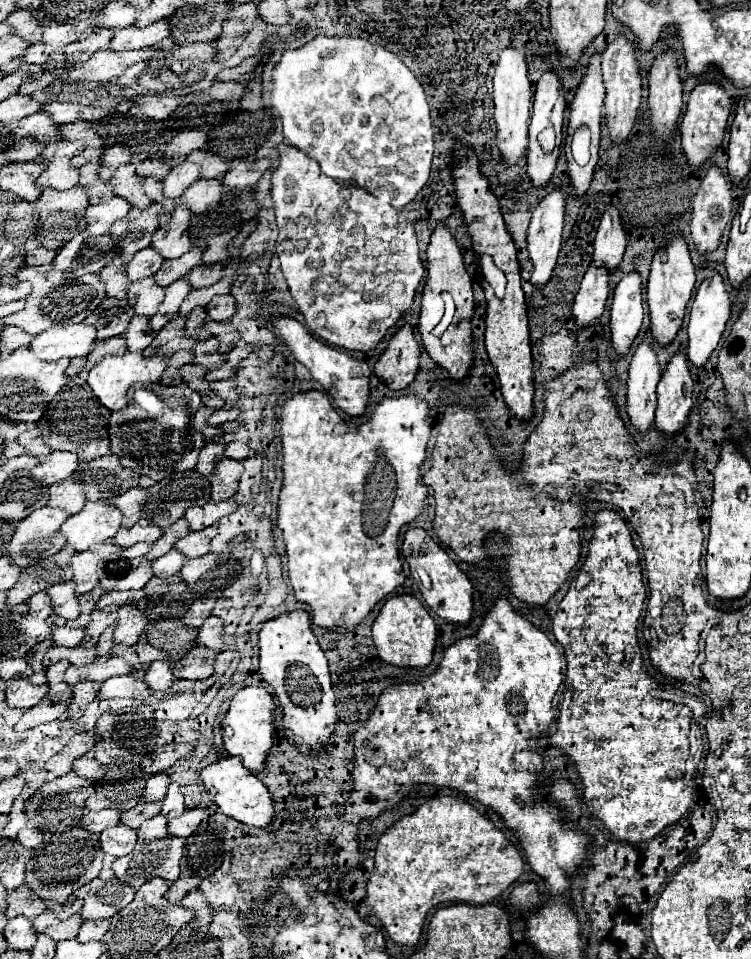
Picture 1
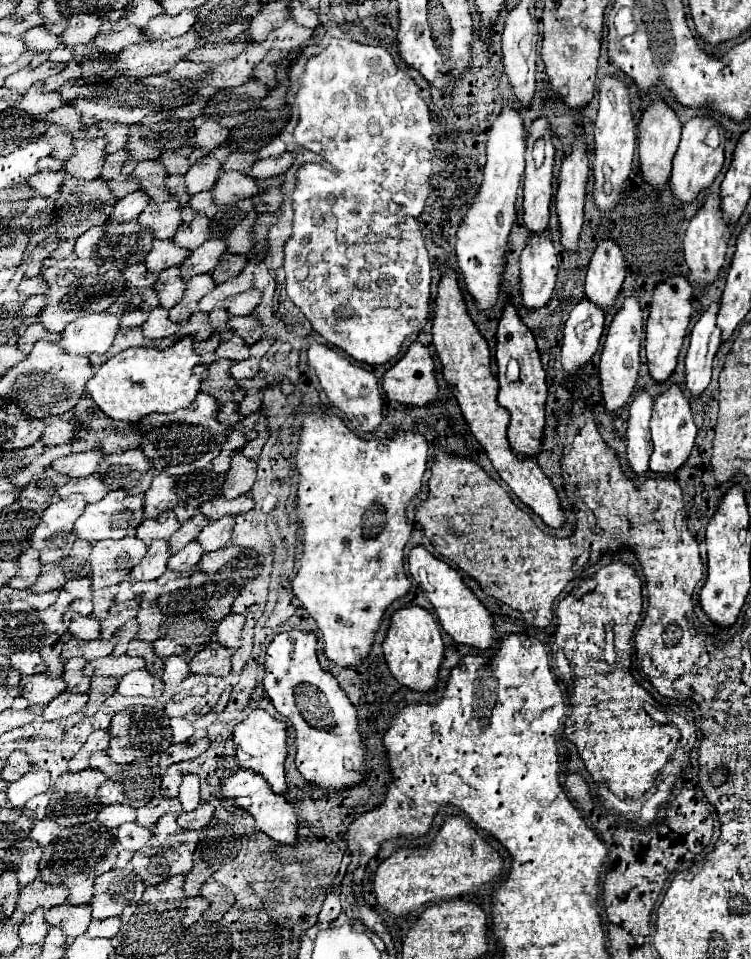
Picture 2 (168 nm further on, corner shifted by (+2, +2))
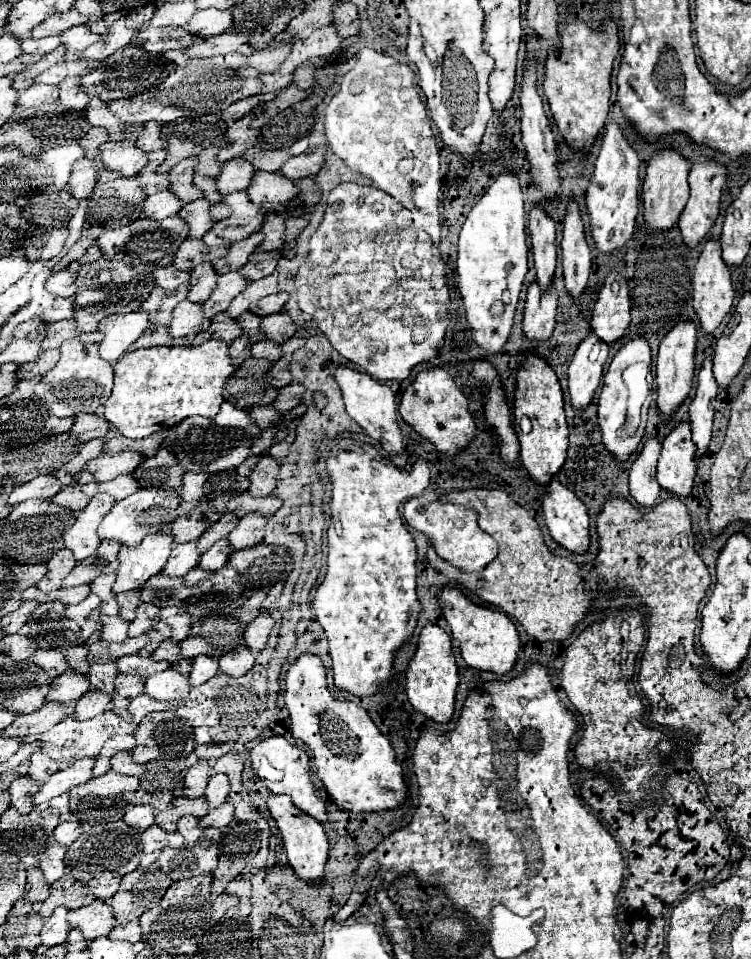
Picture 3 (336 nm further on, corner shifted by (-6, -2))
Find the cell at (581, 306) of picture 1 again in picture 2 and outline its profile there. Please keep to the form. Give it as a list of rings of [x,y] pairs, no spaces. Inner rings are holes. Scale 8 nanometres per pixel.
[[[582,297],[572,309],[562,337],[562,367],[566,373],[580,369],[598,349],[604,331],[604,311],[590,299]]]

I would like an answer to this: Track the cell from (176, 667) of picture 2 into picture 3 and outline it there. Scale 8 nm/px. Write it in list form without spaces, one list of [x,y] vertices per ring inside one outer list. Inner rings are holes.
[[[198,655],[192,661],[192,671],[190,671],[188,679],[190,679],[190,685],[202,685],[202,683],[206,683],[208,679],[212,679],[218,673],[220,673],[220,669],[218,669],[216,659],[212,659],[208,655]]]

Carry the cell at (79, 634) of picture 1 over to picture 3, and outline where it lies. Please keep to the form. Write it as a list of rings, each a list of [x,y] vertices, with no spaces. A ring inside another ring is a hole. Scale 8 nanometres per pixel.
[[[106,617],[102,627],[102,639],[122,643],[128,639],[128,621],[124,617]]]

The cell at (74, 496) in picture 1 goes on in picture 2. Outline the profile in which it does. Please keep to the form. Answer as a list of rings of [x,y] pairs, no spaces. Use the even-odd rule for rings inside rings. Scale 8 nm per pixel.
[[[90,475],[86,479],[76,479],[76,491],[82,493],[88,503],[94,503],[94,501],[102,499],[108,493],[104,483],[96,475]]]

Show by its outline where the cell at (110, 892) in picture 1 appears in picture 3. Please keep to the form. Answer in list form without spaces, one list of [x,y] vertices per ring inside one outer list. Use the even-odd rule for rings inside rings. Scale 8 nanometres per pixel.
[[[158,863],[128,873],[120,883],[120,889],[112,897],[112,911],[116,915],[116,921],[128,923],[140,919],[144,911],[160,903],[162,895],[170,885],[172,879],[162,873]]]

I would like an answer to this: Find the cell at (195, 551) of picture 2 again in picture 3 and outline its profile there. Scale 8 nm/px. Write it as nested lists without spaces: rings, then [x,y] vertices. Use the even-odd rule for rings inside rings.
[[[220,539],[218,543],[214,543],[210,547],[210,551],[206,551],[198,563],[200,569],[208,569],[208,571],[216,571],[220,567],[224,567],[228,563],[228,557],[234,553],[236,549],[230,545],[228,539]]]

